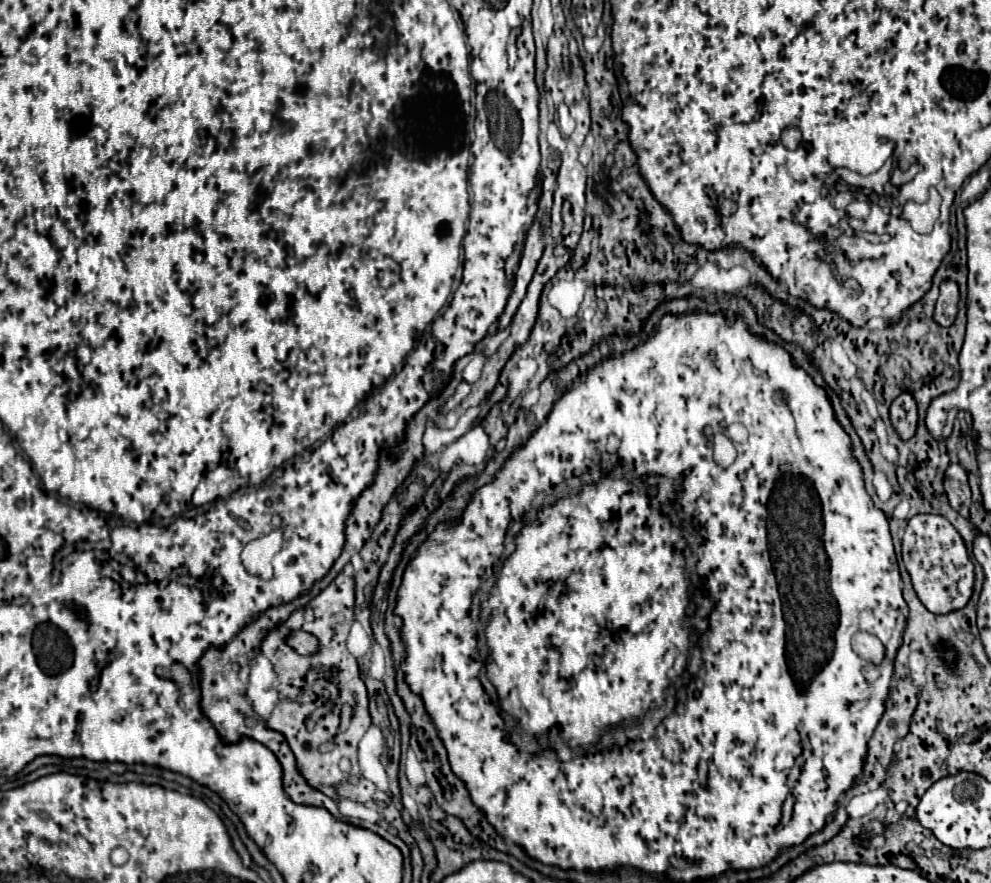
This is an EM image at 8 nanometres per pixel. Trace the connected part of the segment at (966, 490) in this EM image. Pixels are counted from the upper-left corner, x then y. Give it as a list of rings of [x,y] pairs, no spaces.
[[[960,464],[948,466],[944,488],[946,488],[946,494],[948,494],[952,508],[958,510],[962,516],[966,516],[972,496],[970,496],[970,486],[968,486],[968,474]]]

